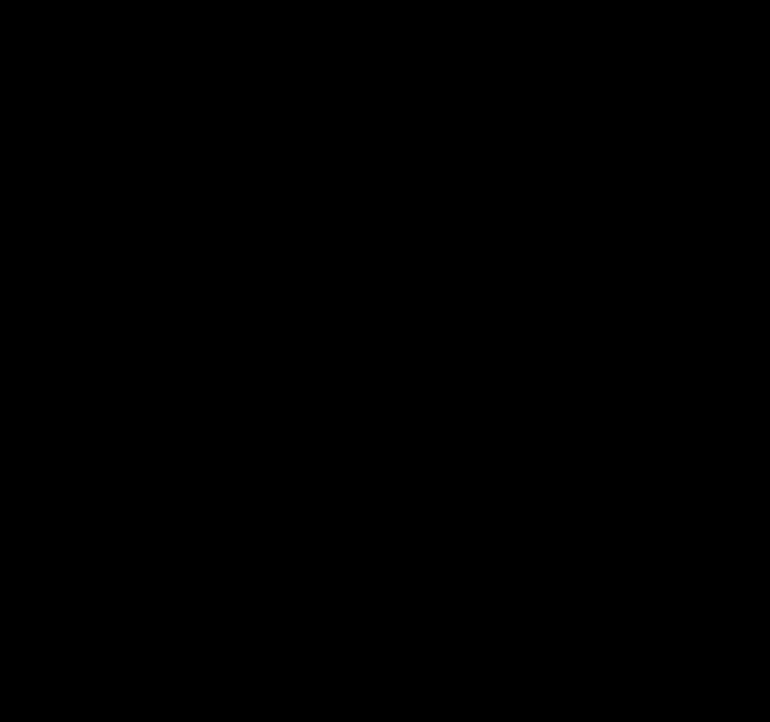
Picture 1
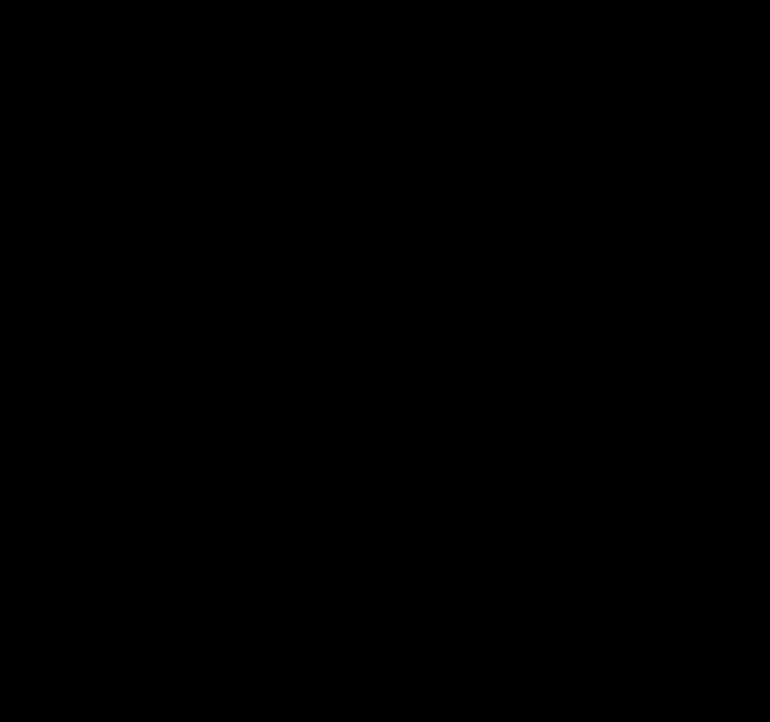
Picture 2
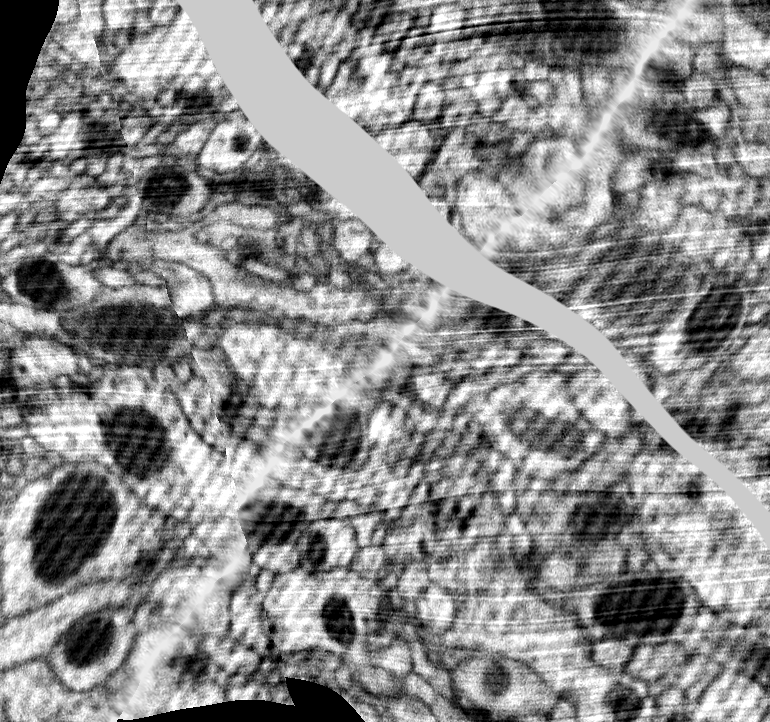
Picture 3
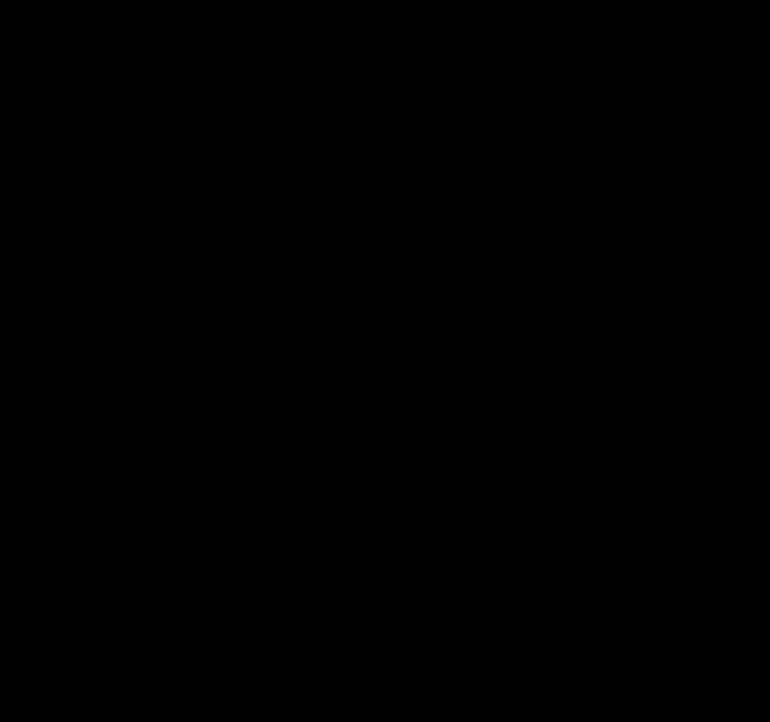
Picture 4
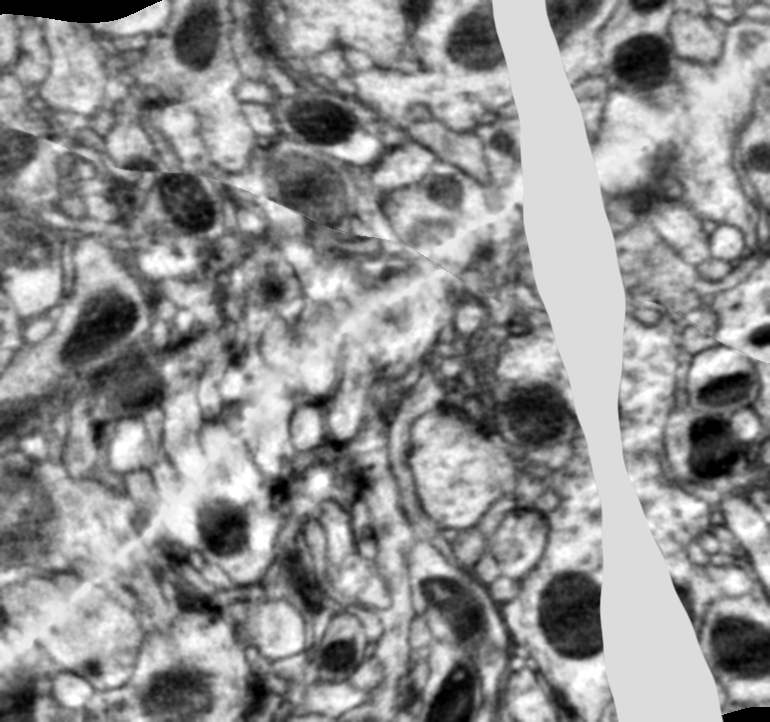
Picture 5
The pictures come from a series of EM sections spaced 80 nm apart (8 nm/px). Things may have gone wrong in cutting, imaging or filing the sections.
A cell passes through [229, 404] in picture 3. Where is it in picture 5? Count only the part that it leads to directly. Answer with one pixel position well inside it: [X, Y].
[518, 543]

